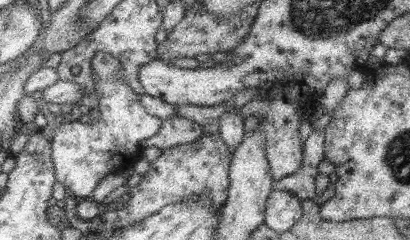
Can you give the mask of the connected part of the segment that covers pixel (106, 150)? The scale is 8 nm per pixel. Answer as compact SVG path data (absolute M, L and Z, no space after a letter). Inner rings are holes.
M97 52L91 60L91 67L95 78L95 92L100 98L98 108L100 117L93 119L92 123L82 123L79 120L57 123L51 134L52 160L55 168L57 182L61 182L67 192L74 198L88 198L100 181L110 173L118 174L129 166L133 166L141 158L141 146L143 140L158 134L163 121L157 116L152 116L146 108L143 108L138 100L138 95L130 88L128 83L121 81L118 76L121 74L121 62L107 52Z

